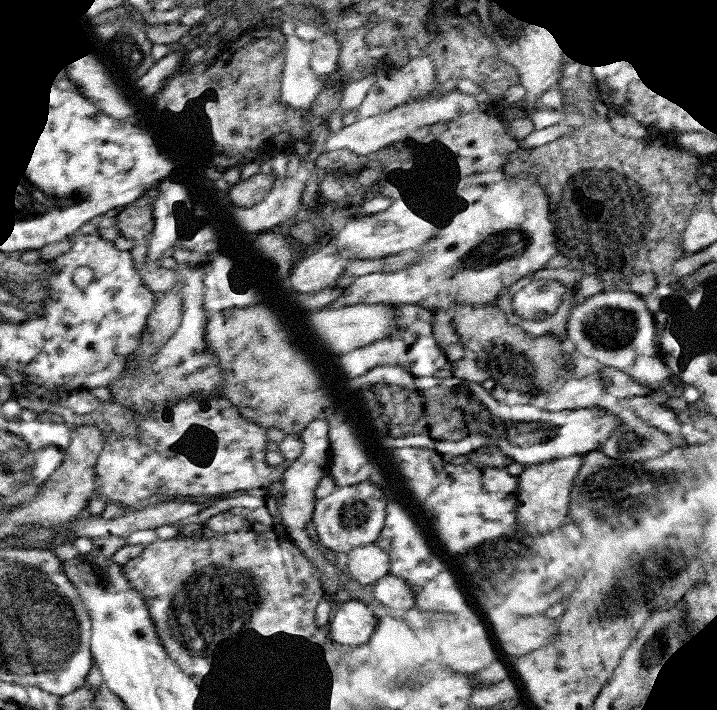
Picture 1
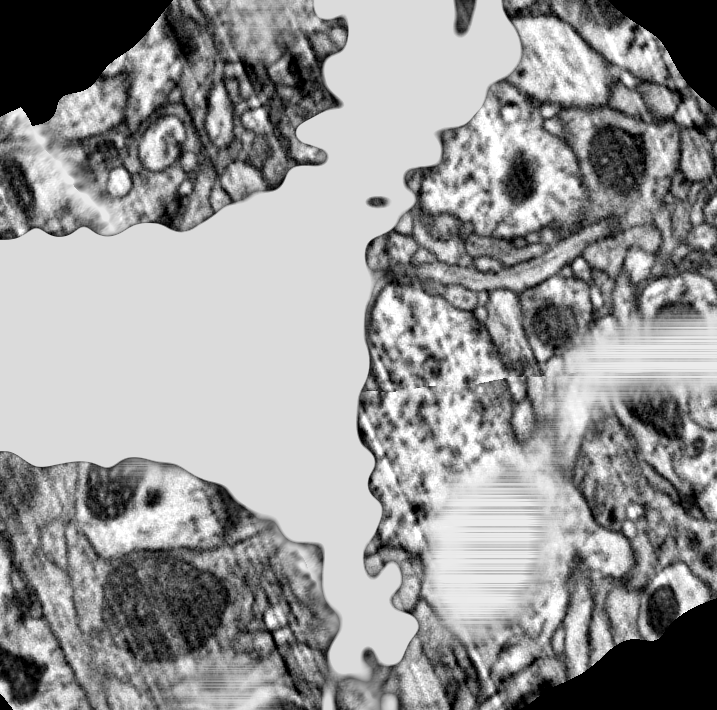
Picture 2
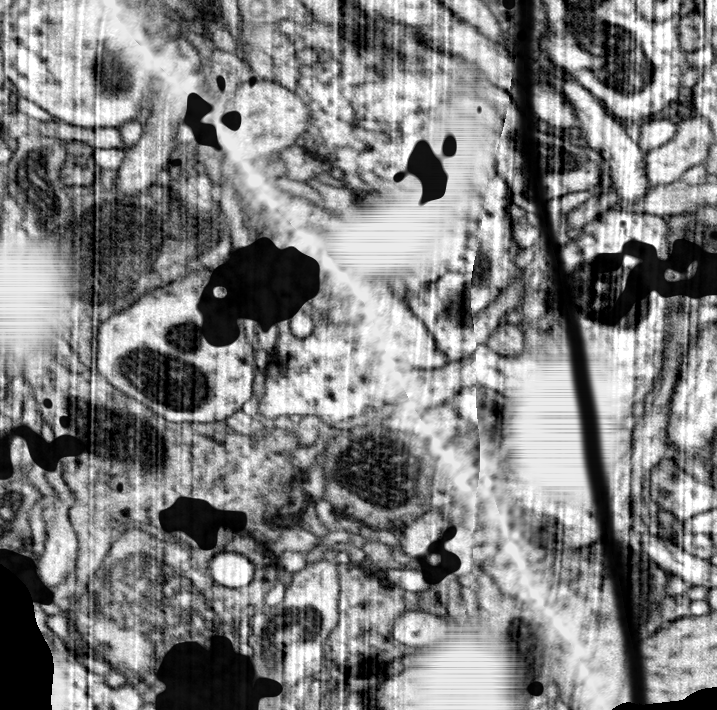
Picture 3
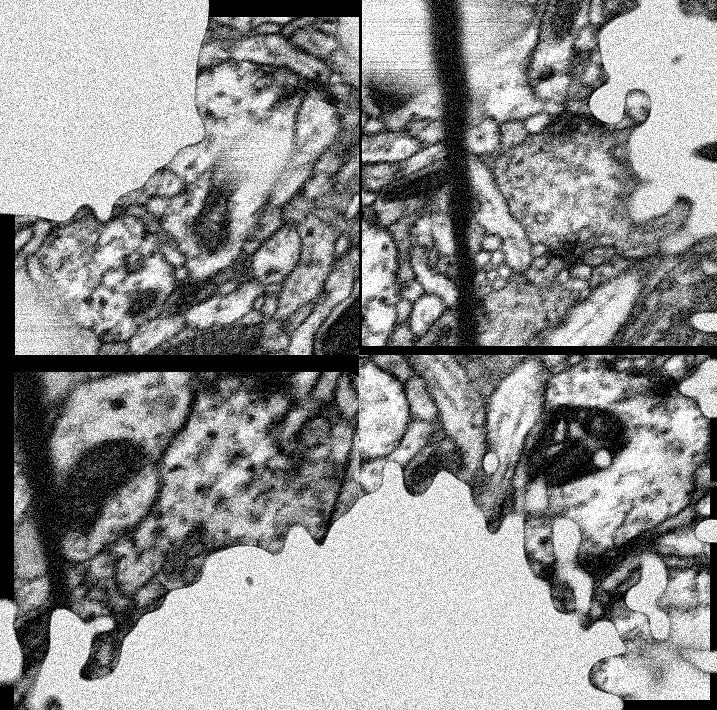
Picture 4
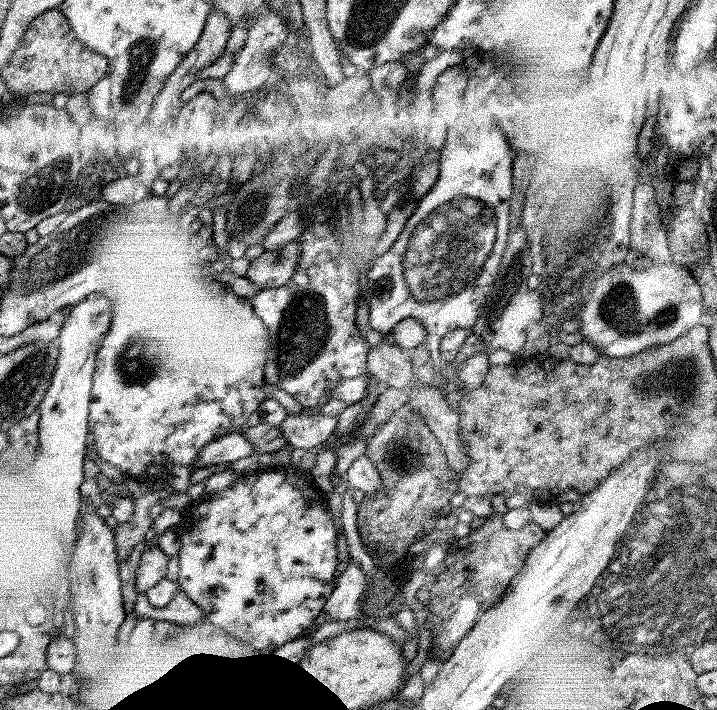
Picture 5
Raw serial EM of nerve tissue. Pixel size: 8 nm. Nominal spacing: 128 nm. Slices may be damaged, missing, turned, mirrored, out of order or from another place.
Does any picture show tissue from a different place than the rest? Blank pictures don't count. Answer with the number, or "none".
none

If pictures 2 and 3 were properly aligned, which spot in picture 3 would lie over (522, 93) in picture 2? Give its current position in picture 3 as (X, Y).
(670, 352)

